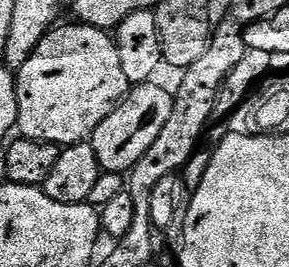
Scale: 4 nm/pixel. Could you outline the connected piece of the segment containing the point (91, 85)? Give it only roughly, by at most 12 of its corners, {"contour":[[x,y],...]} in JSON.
{"contour":[[62,23],[16,69],[16,131],[88,141],[129,94],[116,39]]}

